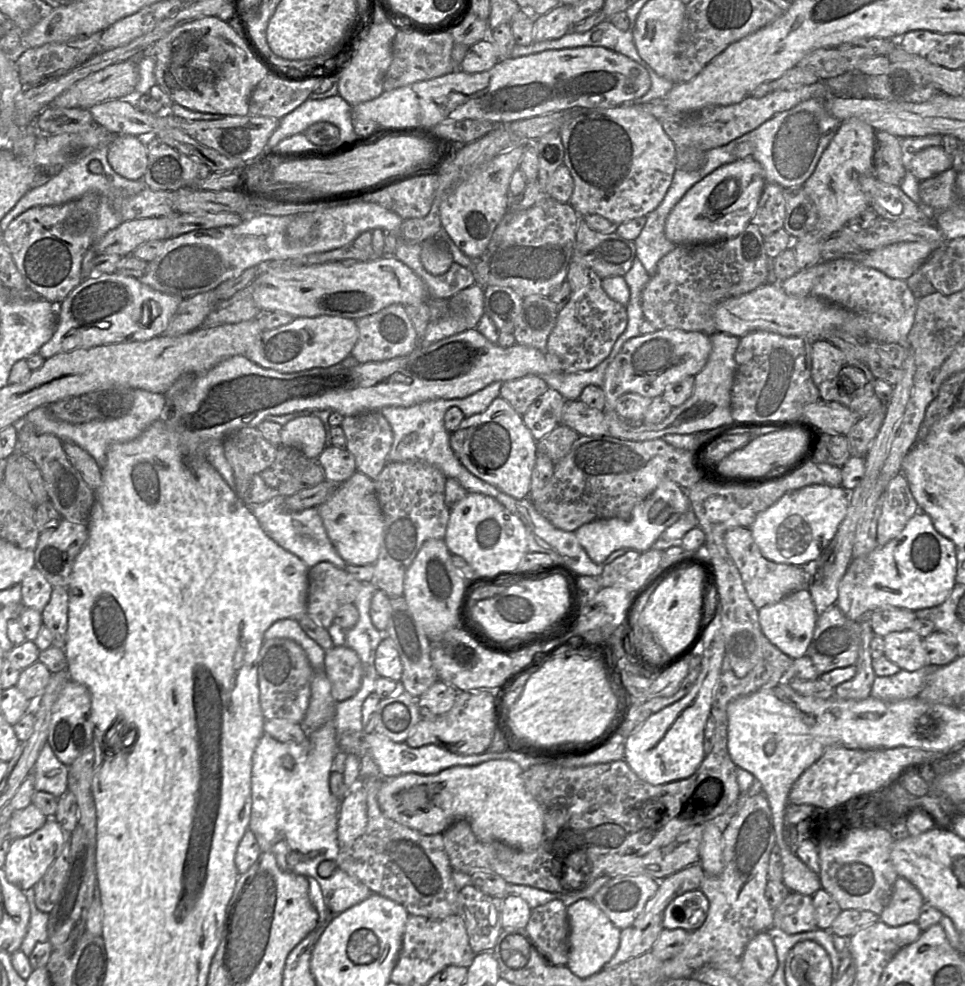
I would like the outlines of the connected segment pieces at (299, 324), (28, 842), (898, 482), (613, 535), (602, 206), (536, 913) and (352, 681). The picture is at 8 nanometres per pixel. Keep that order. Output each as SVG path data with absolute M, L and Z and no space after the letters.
M337 316L296 317L290 323L263 331L243 355L257 365L281 373L328 368L347 358L358 340L355 320Z
M49 818L40 829L32 834L12 839L2 867L6 879L22 891L34 887L60 855L68 836L69 834L61 828L54 818Z
M903 474L895 476L882 495L882 508L877 521L877 545L884 546L904 529L918 510Z
M666 480L659 484L651 495L633 508L630 519L597 520L582 525L574 533L590 559L596 564L601 564L611 553L622 548L639 552L650 550L664 530L690 509L687 491L675 482Z
M628 103L610 108L578 110L578 113L561 127L559 133L564 147L563 165L568 168L574 183L569 204L581 217L596 214L608 219L614 226L618 226L624 222L648 215L663 200L676 171L676 147L664 131L660 122L644 109L644 104Z
M555 899L532 909L525 930L547 963L567 966L570 926L567 907L562 901Z
M346 645L325 652L324 673L336 702L352 698L360 689L362 665L355 651Z

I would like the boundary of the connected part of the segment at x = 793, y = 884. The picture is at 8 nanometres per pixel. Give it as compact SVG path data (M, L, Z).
M780 848L782 860L782 883L791 893L812 896L821 888L819 876L807 867L788 848Z

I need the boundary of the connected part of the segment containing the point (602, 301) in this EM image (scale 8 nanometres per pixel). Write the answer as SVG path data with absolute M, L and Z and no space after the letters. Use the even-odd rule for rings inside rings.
M571 263L566 280L571 287L568 303L558 311L556 323L548 337L547 352L558 357L566 373L591 370L611 352L627 326L625 306L611 299L601 286L602 279L589 267Z

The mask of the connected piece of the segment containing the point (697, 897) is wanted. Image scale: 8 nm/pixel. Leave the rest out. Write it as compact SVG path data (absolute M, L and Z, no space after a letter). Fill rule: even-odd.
M699 889L687 891L674 898L665 908L663 928L694 931L704 923L708 907L707 898Z

